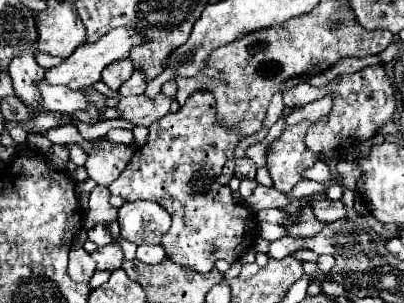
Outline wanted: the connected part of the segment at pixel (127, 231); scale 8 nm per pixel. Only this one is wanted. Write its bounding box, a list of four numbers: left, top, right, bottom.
[118,201,170,245]

